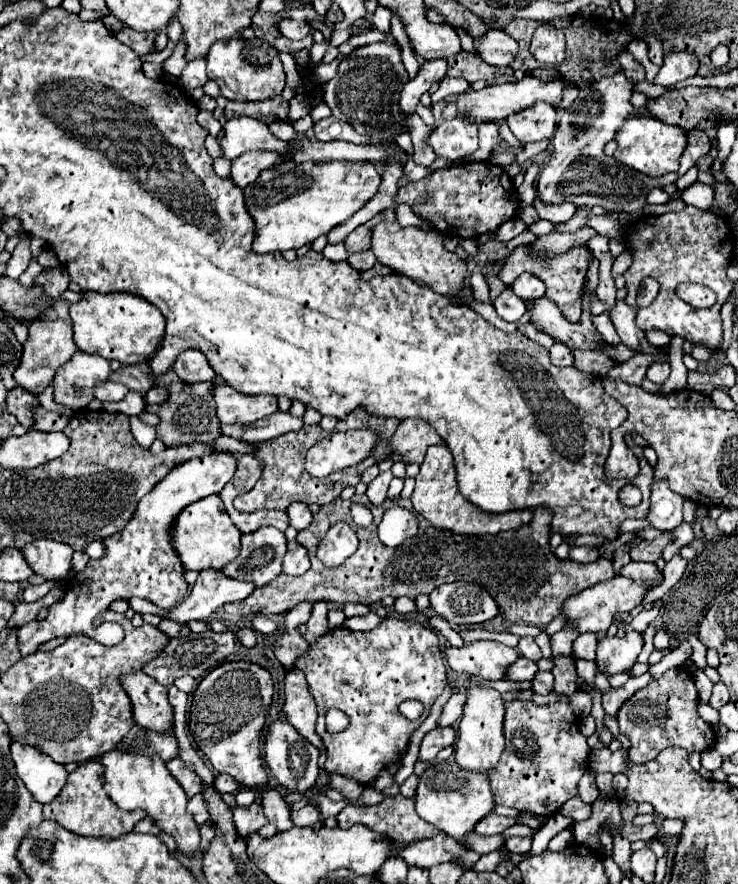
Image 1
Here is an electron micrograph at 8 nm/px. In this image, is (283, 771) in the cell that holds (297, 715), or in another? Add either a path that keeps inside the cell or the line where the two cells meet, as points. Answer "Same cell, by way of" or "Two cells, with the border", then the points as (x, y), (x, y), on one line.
Two cells, with the border (286, 719), (288, 720), (288, 723), (291, 723), (300, 732), (300, 735), (303, 735), (310, 743), (312, 743), (312, 745), (315, 745), (320, 752)

